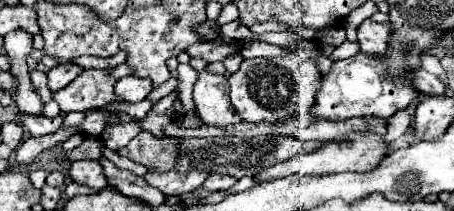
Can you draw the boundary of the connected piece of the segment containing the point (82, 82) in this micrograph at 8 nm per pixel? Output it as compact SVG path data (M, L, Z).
M90 68L84 70L74 84L62 88L52 98L58 102L62 112L88 112L92 108L104 108L112 102L122 102L114 94L114 84L118 80L110 74L110 70Z

